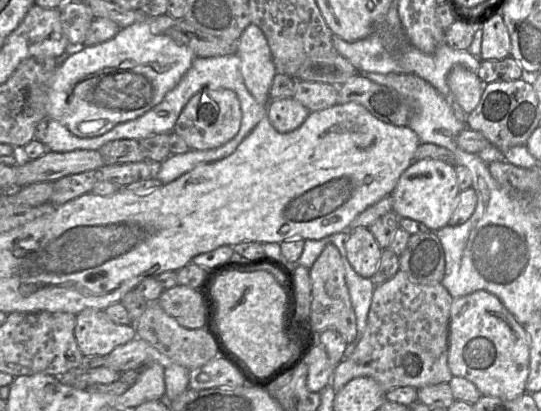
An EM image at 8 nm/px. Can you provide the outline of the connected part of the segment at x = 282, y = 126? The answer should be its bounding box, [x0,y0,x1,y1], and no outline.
[267,97,310,133]

